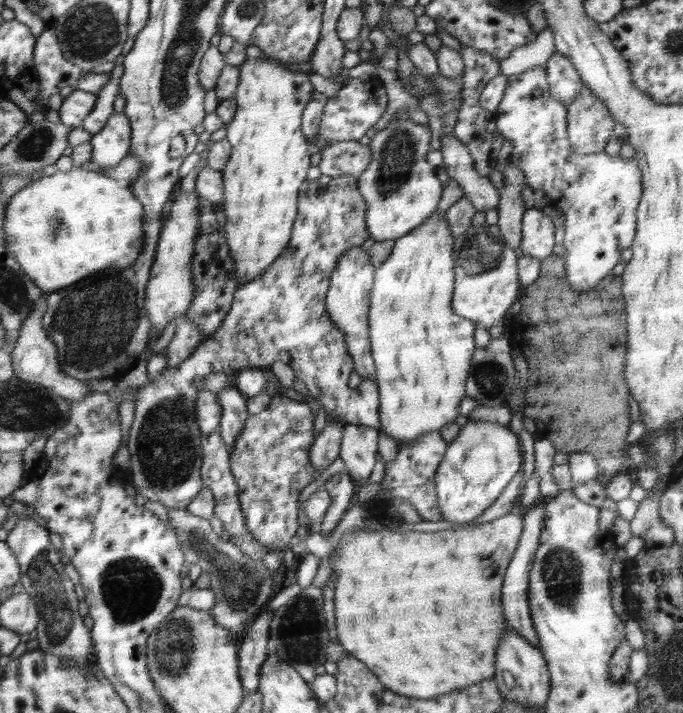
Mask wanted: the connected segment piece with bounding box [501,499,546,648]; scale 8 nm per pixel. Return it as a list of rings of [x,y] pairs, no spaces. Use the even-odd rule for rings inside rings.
[[[546,499],[540,500],[538,503],[532,505],[530,509],[522,513],[523,515],[523,531],[517,542],[516,551],[512,556],[512,560],[506,569],[505,579],[501,590],[501,599],[503,604],[503,617],[510,625],[518,631],[518,635],[524,636],[526,641],[536,645],[538,644],[538,636],[534,630],[529,611],[529,596],[528,596],[528,585],[529,585],[529,574],[532,568],[532,561],[534,560],[536,549],[540,544],[540,534],[542,534],[542,524],[544,524],[544,514],[546,514]]]

